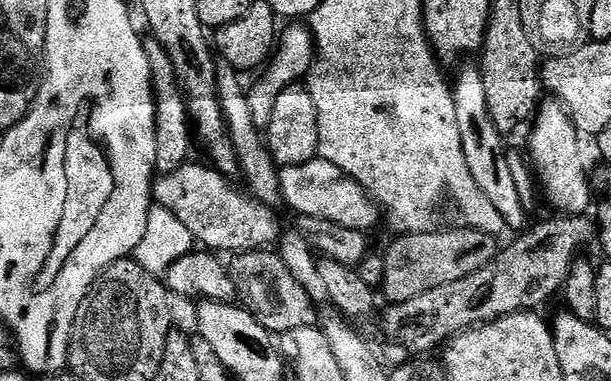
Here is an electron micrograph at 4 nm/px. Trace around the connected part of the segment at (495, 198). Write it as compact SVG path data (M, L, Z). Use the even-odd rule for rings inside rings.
M478 66L463 67L455 75L454 81L450 84L451 97L453 99L453 110L457 113L457 130L461 135L461 150L465 153L465 165L469 165L469 173L473 173L473 181L477 181L477 189L489 197L493 209L501 213L501 217L506 221L508 228L512 232L519 233L528 226L528 212L521 205L521 197L517 197L517 185L513 185L513 177L509 174L509 161L507 160L508 148L503 148L505 136L493 125L493 117L489 117L489 104L485 101L485 81L481 81L481 73Z

